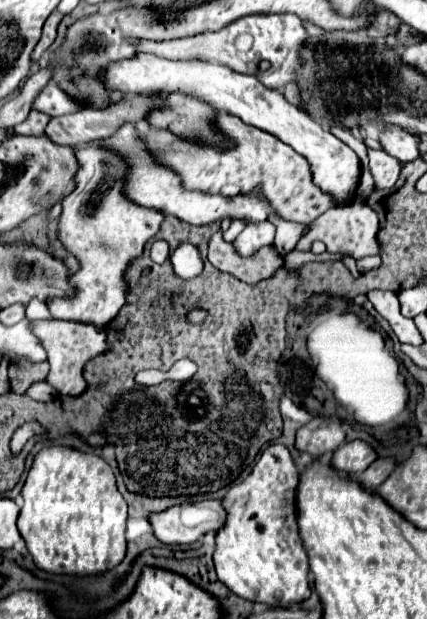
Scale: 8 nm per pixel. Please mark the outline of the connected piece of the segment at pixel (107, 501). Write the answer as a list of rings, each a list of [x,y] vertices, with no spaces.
[[[50,445],[36,453],[22,487],[24,507],[18,517],[20,535],[26,539],[34,563],[50,573],[68,575],[94,575],[116,567],[126,553],[126,513],[128,503],[116,487],[112,467],[98,455],[80,453],[74,447]]]

